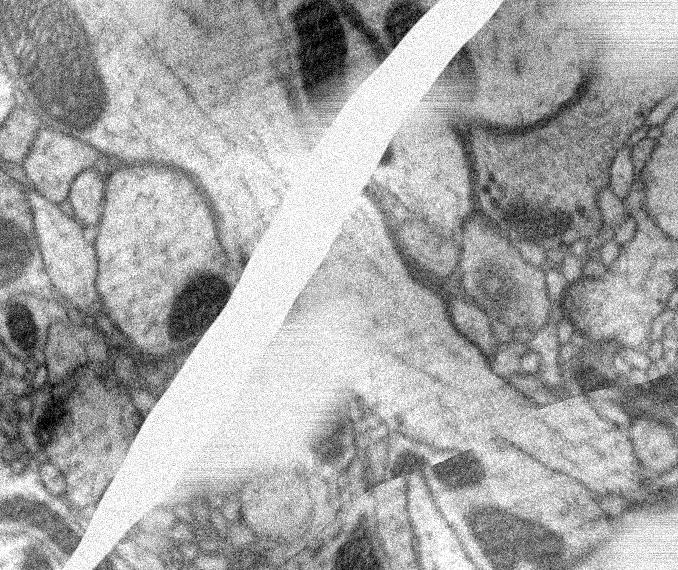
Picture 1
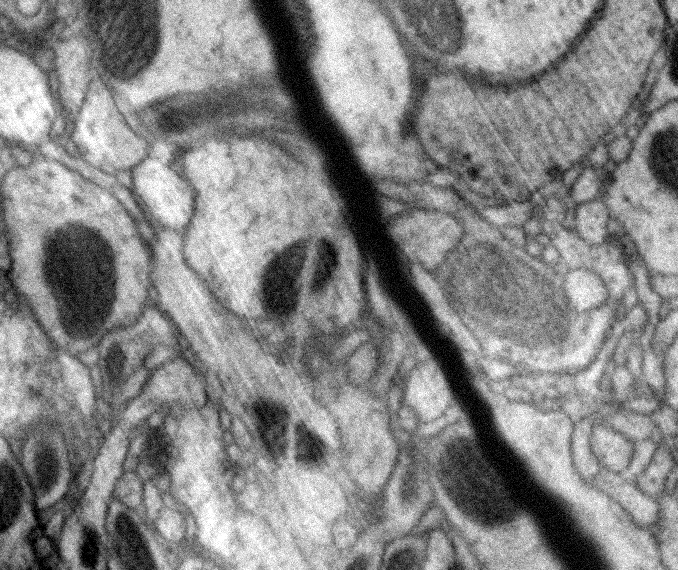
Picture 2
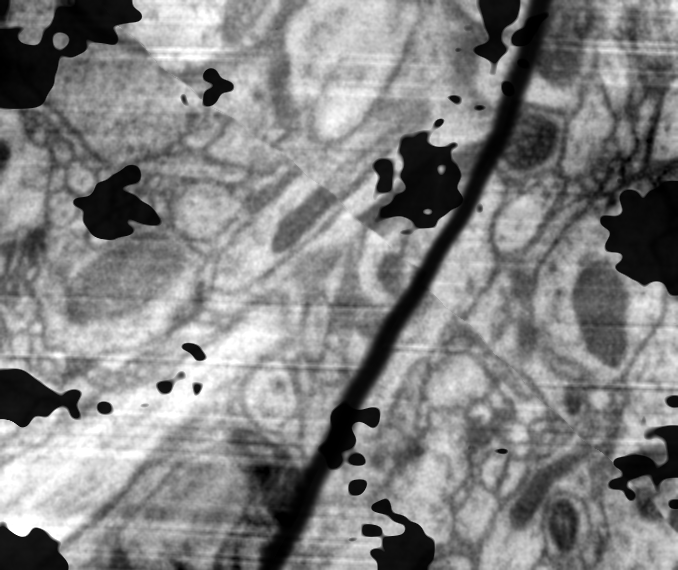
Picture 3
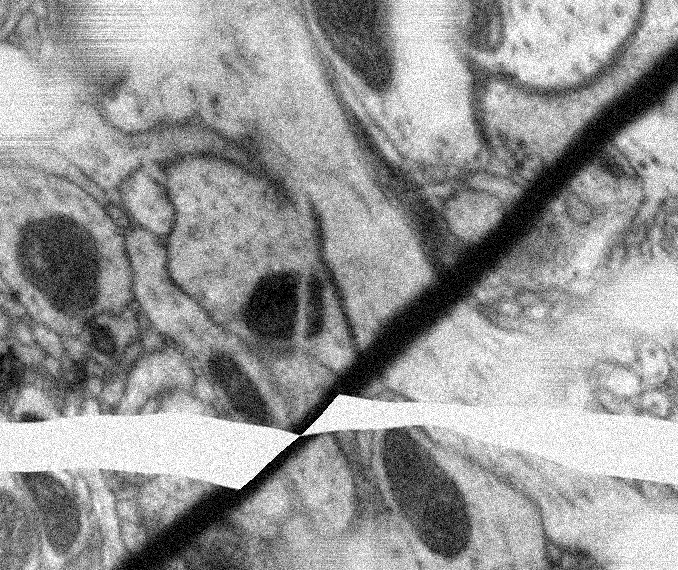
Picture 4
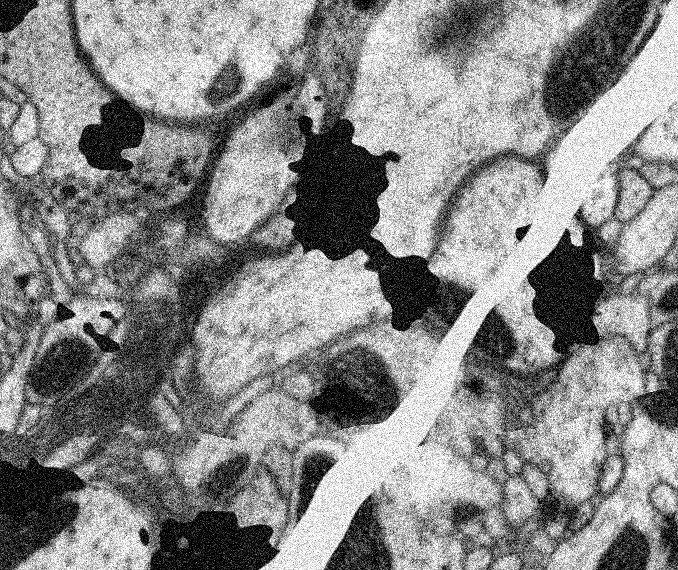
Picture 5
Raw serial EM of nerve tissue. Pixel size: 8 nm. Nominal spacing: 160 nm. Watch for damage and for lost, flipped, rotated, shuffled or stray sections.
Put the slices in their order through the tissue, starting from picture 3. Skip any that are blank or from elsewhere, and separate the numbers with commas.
3, 2, 4, 1, 5

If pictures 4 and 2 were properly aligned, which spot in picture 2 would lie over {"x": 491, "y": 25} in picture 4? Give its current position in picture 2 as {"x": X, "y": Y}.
{"x": 447, "y": 37}

